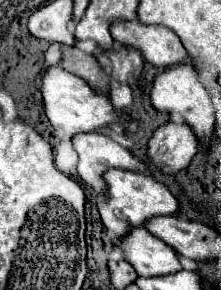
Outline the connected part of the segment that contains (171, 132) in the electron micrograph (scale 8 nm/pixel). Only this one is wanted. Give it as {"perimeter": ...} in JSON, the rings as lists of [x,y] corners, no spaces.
{"perimeter":[[[168,121],[152,133],[146,153],[160,173],[176,175],[190,165],[192,157],[198,153],[198,143],[190,127]]]}

